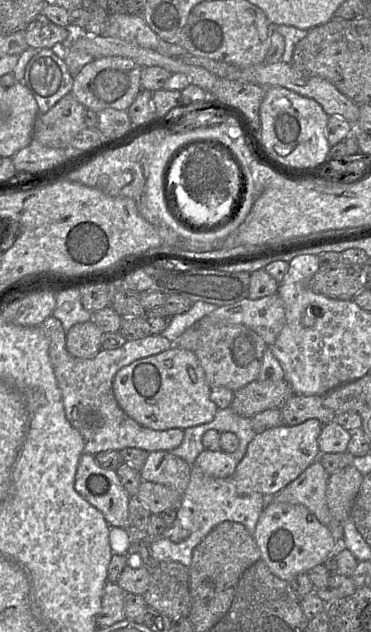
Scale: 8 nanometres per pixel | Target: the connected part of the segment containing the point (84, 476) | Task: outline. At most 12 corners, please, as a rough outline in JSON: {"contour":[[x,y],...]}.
{"contour":[[83,453],[74,487],[111,527],[131,526],[116,471]]}

